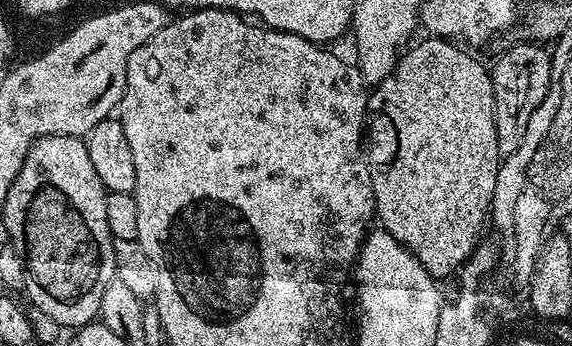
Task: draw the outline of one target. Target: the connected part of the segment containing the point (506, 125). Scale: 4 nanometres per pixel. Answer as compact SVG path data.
M522 42L507 49L490 69L493 82L494 126L500 157L517 150L528 129L529 118L545 98L551 85L551 52L535 42Z

